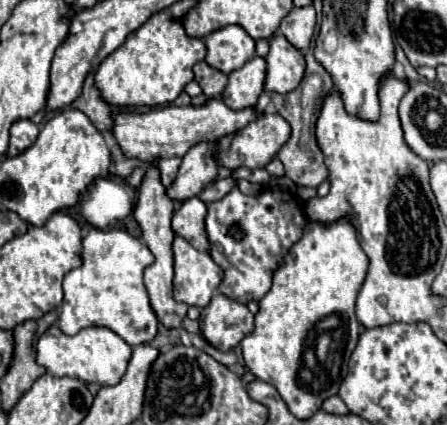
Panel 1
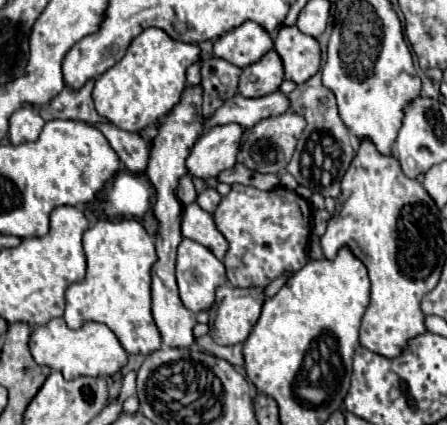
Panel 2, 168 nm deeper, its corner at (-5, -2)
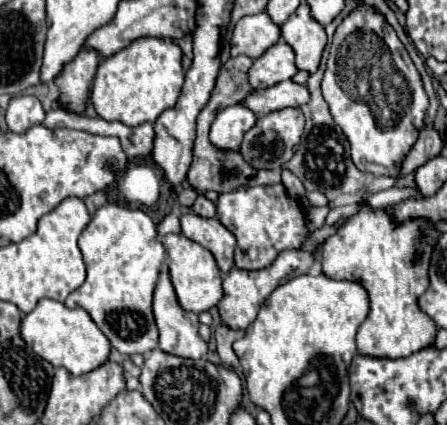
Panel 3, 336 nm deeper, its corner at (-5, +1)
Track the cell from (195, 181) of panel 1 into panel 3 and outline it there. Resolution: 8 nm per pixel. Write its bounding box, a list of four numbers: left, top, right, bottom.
[210,103,256,151]

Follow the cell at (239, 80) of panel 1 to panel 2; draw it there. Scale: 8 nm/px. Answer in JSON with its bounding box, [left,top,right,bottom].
[238,50,284,98]

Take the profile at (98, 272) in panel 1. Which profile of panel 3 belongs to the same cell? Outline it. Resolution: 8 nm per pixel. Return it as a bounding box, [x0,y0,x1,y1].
[66,203,166,353]

